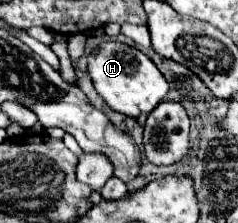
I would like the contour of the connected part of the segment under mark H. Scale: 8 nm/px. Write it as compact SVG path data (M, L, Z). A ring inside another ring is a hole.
M102 43L90 57L88 57L88 71L94 81L98 95L104 103L126 117L136 119L138 115L148 115L160 101L164 101L168 93L168 81L158 71L158 67L138 49L128 47L124 43Z

